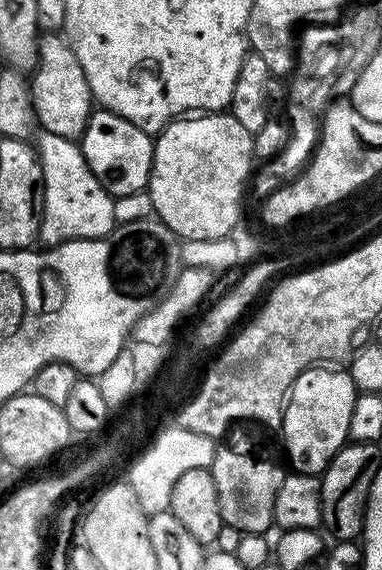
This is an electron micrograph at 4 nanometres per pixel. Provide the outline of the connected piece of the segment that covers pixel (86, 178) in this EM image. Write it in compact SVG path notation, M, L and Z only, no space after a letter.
M42 131L38 138L39 142L35 146L39 166L42 168L38 237L40 243L50 248L77 239L108 237L117 224L114 199L88 168L82 147L72 139L47 131Z

